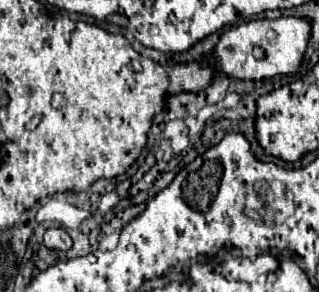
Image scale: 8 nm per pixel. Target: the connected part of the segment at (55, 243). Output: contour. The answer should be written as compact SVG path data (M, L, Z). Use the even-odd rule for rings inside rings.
M63 228L47 230L47 232L45 232L45 246L47 246L49 250L67 252L67 250L71 248L71 238L69 238L69 234L67 234Z

